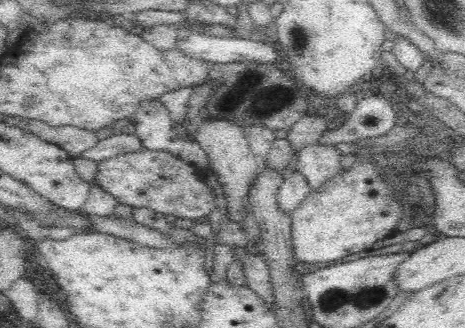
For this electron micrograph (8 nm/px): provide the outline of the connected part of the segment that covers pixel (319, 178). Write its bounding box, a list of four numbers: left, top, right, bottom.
[292,142,342,191]

